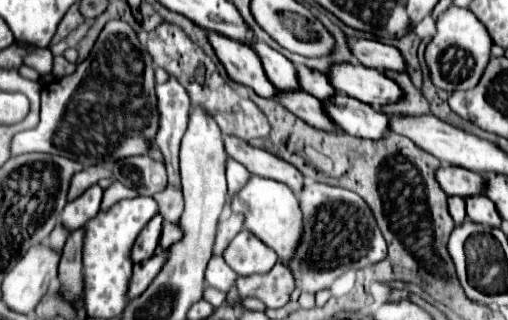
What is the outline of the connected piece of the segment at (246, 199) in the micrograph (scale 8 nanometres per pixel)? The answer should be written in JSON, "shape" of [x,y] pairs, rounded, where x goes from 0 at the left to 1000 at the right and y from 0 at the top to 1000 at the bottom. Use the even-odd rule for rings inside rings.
{"shape":[[[496,550],[492,569],[469,600],[469,613],[461,613],[457,663],[480,669],[484,713],[500,738],[508,738],[520,763],[539,775],[563,838],[571,831],[571,819],[594,756],[594,656],[591,656],[587,619],[563,575],[528,563],[528,556],[512,556],[512,550]]]}

